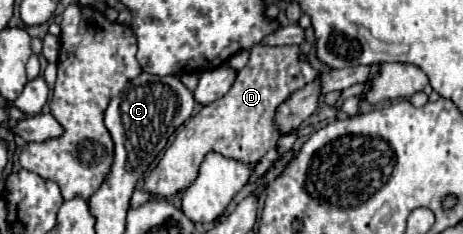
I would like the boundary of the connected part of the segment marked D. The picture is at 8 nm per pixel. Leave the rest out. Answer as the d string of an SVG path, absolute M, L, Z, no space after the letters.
M254 45L248 65L238 71L230 91L222 99L202 107L188 123L184 123L174 143L160 159L158 167L146 177L144 187L156 197L170 197L178 191L184 191L190 187L190 183L194 183L194 175L198 175L198 167L210 151L218 151L220 155L238 159L240 163L258 163L280 139L280 131L274 125L274 113L278 105L282 105L294 91L302 89L318 75L310 63L298 59L298 51L300 49L296 45Z

